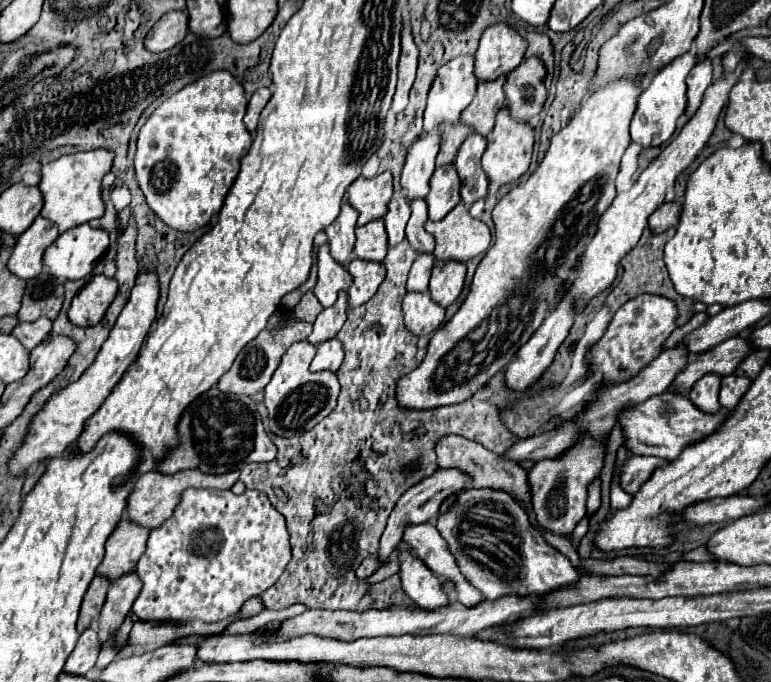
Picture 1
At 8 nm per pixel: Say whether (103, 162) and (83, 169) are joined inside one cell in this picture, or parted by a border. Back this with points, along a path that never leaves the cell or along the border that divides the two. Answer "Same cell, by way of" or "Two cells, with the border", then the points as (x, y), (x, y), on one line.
Same cell, by way of (94, 168)

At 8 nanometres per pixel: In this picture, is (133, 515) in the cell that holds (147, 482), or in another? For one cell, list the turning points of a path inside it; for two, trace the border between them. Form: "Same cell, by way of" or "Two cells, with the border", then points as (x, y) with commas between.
Same cell, by way of (139, 503)

